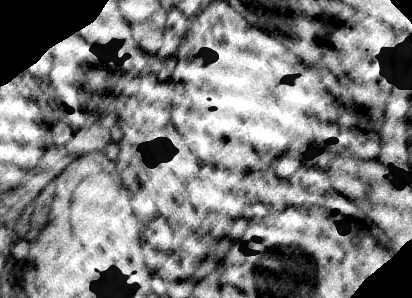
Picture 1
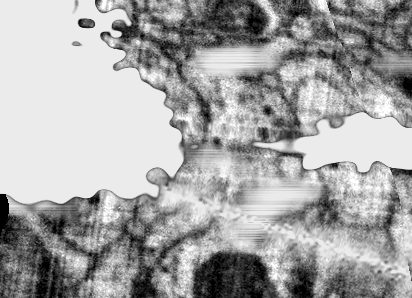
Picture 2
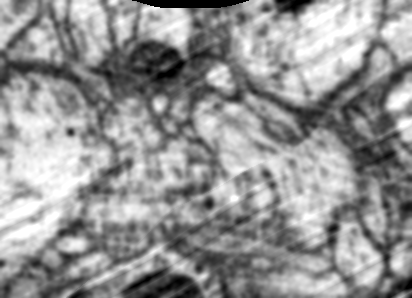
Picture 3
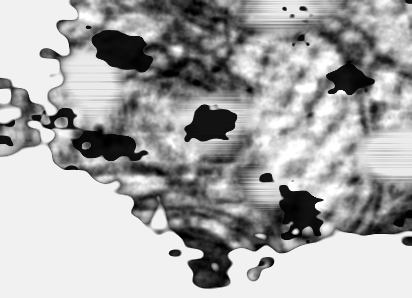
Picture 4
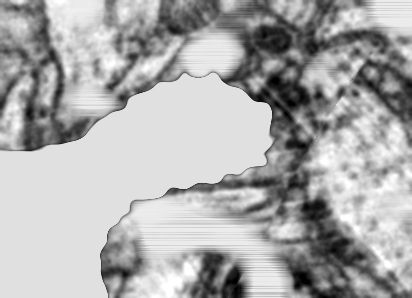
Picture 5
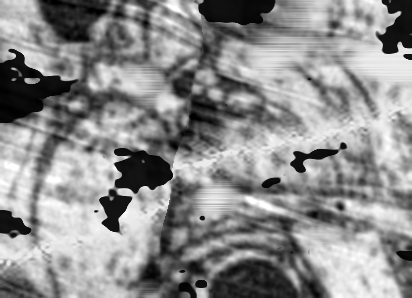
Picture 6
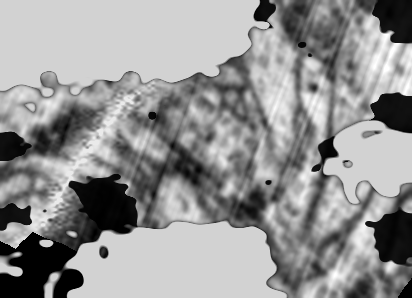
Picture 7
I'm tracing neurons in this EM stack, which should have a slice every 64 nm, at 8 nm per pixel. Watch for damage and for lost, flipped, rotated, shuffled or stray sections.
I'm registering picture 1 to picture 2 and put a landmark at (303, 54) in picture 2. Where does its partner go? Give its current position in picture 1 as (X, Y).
(78, 155)

